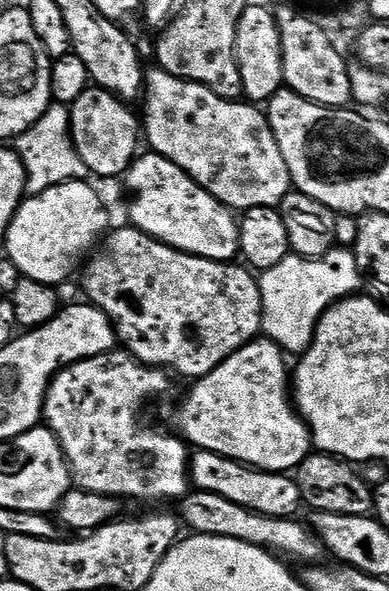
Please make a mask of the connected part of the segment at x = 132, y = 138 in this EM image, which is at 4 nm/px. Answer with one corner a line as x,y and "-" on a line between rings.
88,86
70,105
71,136
88,173
122,177
130,168
131,161
136,159
135,147
141,144
141,124
136,113
134,116
127,108
130,107
114,93
96,86

